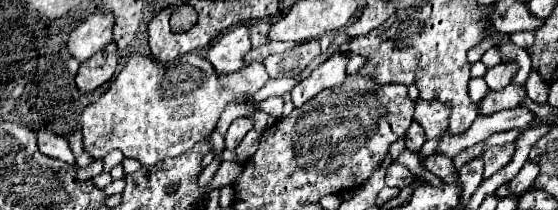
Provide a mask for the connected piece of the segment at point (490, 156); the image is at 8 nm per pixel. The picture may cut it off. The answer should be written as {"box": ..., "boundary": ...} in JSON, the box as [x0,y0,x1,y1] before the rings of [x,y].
{"box":[484,142,516,178],"boundary":[[[514,142],[504,144],[504,146],[492,146],[492,148],[488,148],[486,156],[484,156],[484,176],[490,178],[498,170],[502,170],[512,160],[514,152],[516,152],[516,144]]]}

